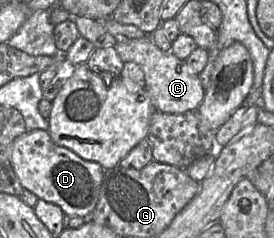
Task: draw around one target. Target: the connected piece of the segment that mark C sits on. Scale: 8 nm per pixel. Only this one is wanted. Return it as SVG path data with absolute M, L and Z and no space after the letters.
M151 35L130 43L116 43L116 49L121 60L138 64L144 72L145 90L156 110L168 114L181 114L195 111L205 96L200 78L193 73L185 60L177 58L172 52L161 51L151 40Z

